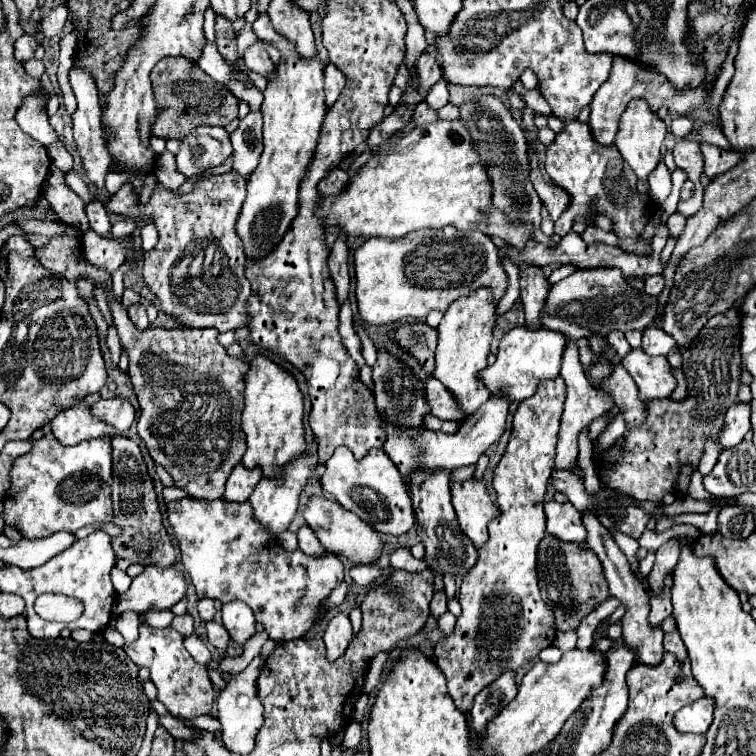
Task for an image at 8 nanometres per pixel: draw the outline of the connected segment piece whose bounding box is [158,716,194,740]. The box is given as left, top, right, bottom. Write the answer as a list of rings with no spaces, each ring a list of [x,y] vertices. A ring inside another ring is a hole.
[[[158,716],[158,726],[164,726],[178,740],[186,740],[186,738],[194,736],[194,732],[174,716]]]

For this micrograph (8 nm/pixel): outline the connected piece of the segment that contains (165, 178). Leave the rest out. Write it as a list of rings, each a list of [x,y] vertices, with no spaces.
[[[168,150],[154,162],[156,168],[154,168],[154,174],[158,178],[160,184],[164,184],[168,190],[178,190],[184,182],[186,182],[186,176],[182,172],[176,170],[176,164],[174,164],[174,154],[170,154]]]

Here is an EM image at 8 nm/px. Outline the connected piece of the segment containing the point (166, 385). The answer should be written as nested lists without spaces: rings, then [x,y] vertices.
[[[56,236],[48,246],[36,248],[36,258],[44,268],[68,280],[88,274],[94,284],[108,286],[108,306],[120,342],[128,350],[128,374],[142,406],[142,416],[138,420],[140,438],[154,462],[166,468],[178,488],[186,490],[192,498],[220,498],[226,478],[244,454],[240,416],[244,410],[244,380],[250,370],[248,362],[230,358],[216,340],[218,332],[214,328],[148,328],[148,332],[136,332],[128,320],[126,308],[116,302],[112,294],[110,276],[90,262],[80,260],[78,248],[78,238]]]

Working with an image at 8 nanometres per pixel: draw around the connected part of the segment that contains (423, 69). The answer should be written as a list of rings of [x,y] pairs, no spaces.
[[[424,54],[418,60],[418,76],[420,76],[420,90],[428,92],[440,78],[442,78],[442,66],[432,54]]]

